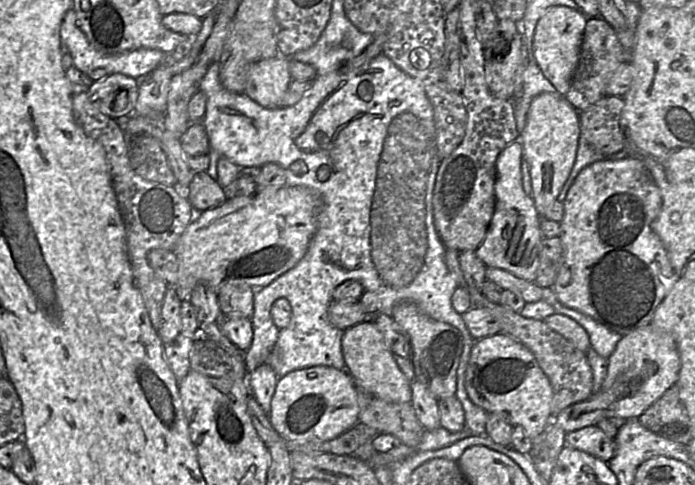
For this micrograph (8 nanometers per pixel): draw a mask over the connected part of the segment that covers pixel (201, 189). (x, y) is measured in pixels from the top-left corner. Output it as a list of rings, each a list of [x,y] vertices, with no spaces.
[[[204,171],[193,174],[187,199],[195,212],[202,212],[221,205],[227,197],[220,184]]]

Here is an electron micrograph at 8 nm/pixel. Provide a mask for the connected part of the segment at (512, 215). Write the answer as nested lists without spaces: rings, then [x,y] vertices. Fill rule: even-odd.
[[[517,140],[503,149],[497,157],[494,213],[486,235],[475,250],[475,254],[486,267],[502,269],[516,277],[535,282],[543,236],[532,196],[526,195],[522,188],[522,156],[522,144]]]

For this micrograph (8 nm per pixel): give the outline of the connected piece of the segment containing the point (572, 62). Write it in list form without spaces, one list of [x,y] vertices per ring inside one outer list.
[[[551,6],[538,20],[532,42],[532,60],[562,96],[569,91],[578,65],[587,17],[566,6]]]

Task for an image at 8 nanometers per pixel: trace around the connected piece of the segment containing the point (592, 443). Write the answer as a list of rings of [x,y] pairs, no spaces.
[[[590,425],[566,434],[566,445],[608,462],[615,454],[615,441],[597,426]]]

